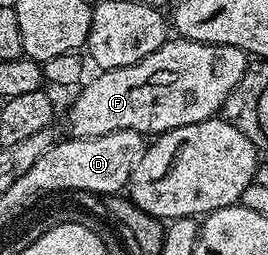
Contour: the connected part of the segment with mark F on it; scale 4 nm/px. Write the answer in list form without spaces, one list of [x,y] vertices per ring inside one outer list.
[[[182,37],[168,38],[167,42],[161,45],[161,49],[149,53],[149,57],[137,61],[137,65],[99,71],[96,79],[88,78],[78,88],[79,96],[71,103],[70,134],[76,139],[88,139],[114,131],[138,131],[144,137],[154,137],[181,125],[193,125],[218,116],[223,102],[245,73],[248,62],[247,52],[233,45],[202,43]]]

